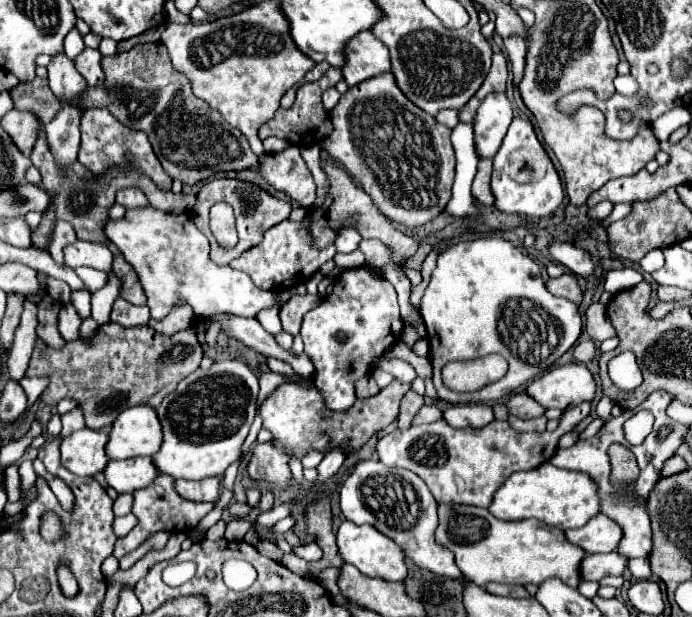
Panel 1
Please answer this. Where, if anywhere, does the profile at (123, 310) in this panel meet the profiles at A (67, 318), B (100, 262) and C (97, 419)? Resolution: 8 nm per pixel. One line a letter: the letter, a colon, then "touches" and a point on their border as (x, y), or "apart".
A: apart
B: apart
C: touches (127, 326)

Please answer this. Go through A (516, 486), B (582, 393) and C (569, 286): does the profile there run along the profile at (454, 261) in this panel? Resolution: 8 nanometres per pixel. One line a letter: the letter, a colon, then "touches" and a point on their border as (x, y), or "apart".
A: apart
B: touches (543, 372)
C: touches (559, 295)

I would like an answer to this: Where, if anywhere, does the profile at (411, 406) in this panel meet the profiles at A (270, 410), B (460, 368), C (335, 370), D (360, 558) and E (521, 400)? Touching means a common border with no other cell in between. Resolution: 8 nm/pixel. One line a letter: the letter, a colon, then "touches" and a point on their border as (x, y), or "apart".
A: touches (400, 404)
B: apart
C: apart
D: apart
E: apart

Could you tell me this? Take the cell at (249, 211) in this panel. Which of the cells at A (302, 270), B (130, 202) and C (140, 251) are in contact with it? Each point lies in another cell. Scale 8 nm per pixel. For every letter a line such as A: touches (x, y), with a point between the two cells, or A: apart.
A: touches (259, 242)
B: apart
C: touches (208, 241)

